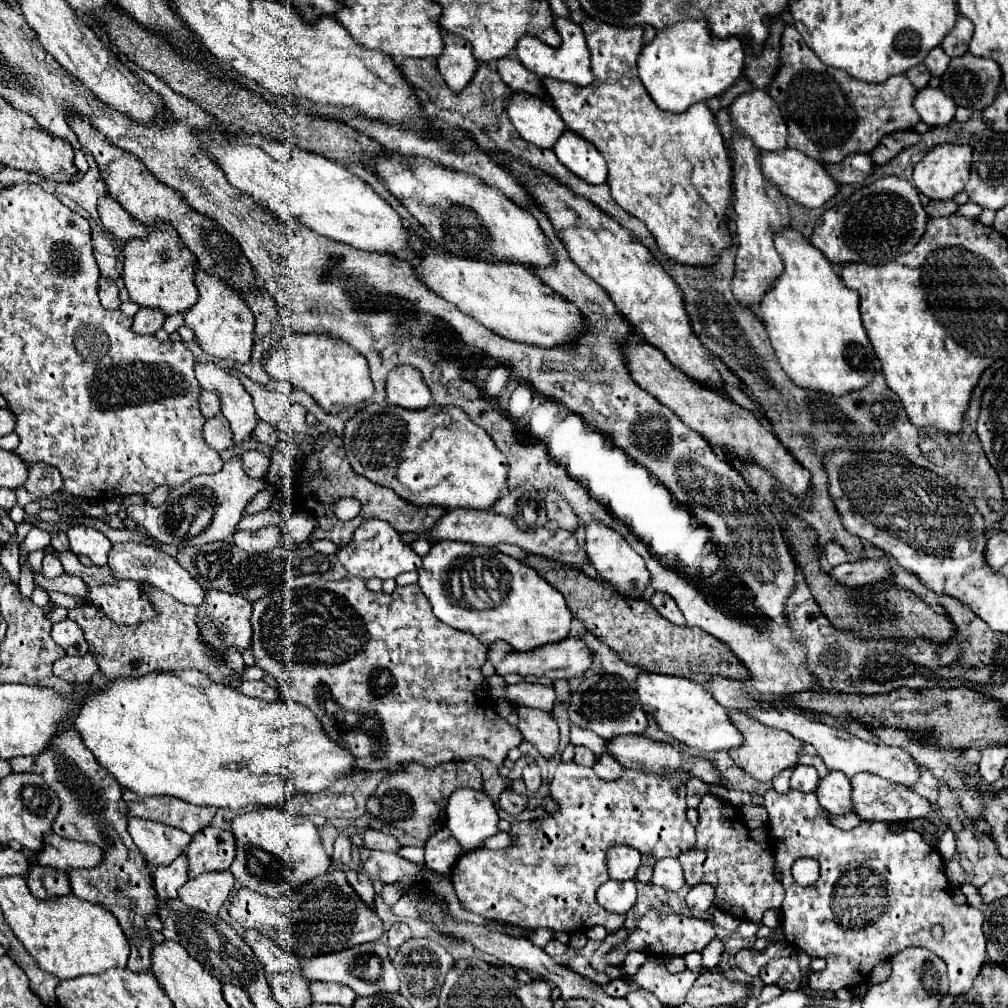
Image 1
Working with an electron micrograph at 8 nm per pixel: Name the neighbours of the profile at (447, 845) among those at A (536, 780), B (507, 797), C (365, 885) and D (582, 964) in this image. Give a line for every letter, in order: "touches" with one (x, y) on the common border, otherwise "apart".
A: apart
B: apart
C: apart
D: apart

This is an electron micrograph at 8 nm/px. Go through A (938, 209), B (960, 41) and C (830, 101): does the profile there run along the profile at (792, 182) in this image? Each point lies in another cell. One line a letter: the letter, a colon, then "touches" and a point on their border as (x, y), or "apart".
A: apart
B: apart
C: touches (805, 154)

